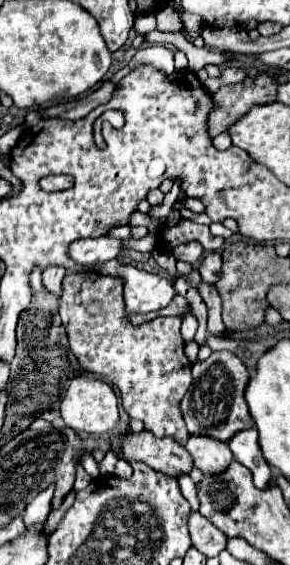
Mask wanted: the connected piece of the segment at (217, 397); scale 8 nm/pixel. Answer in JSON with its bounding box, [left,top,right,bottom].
[181,351,255,443]

